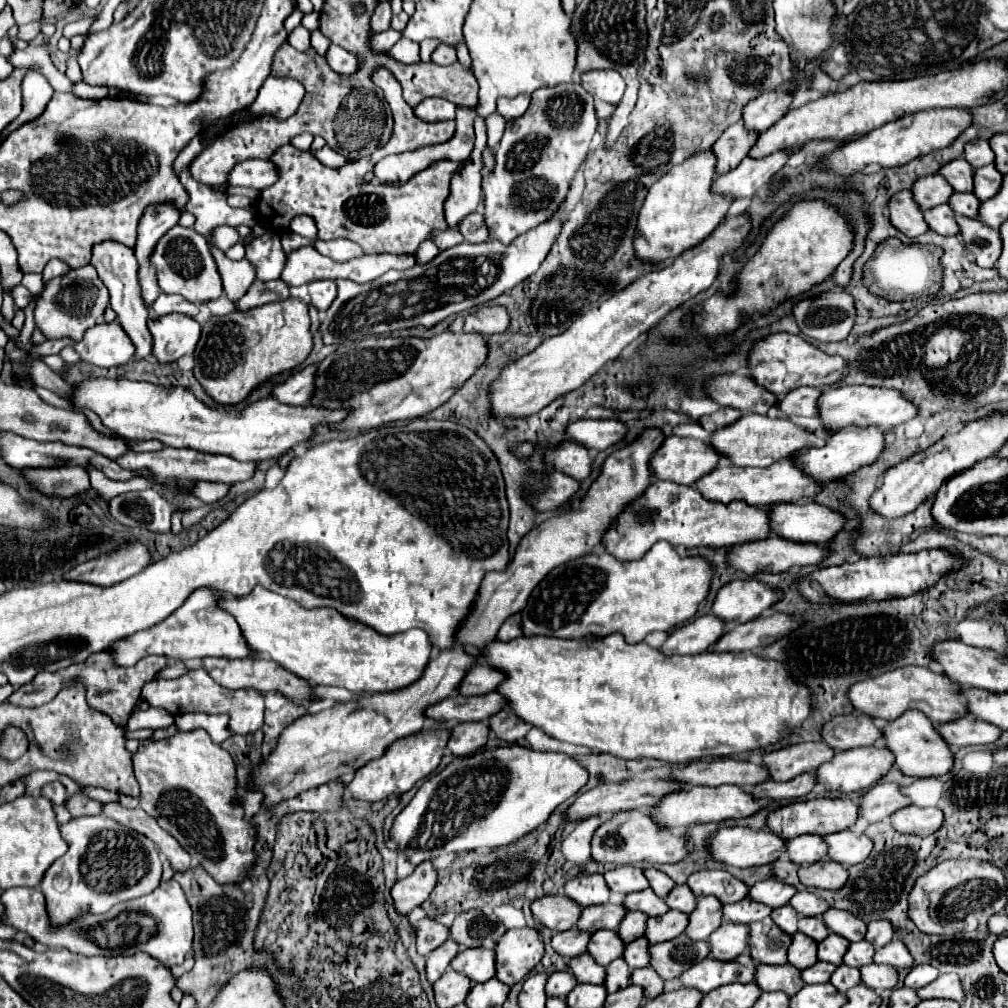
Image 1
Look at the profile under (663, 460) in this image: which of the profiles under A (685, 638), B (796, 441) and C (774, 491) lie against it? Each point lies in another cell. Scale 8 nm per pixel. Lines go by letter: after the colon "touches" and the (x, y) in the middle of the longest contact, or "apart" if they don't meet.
A: apart
B: touches (714, 449)
C: touches (705, 474)

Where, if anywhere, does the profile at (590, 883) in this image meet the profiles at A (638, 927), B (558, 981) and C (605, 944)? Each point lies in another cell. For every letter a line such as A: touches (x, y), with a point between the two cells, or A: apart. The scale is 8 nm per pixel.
A: apart
B: apart
C: apart

